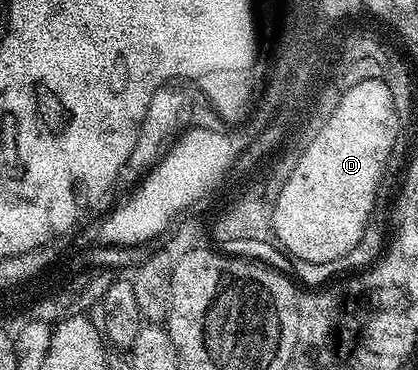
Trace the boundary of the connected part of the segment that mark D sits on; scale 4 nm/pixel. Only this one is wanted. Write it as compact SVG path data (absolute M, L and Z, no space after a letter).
M371 79L347 89L338 107L324 118L315 139L302 151L276 199L272 200L273 234L276 242L281 242L293 254L294 260L331 262L342 259L359 245L365 226L372 219L369 207L378 206L377 175L381 175L381 163L386 163L385 155L392 159L398 146L397 107L389 85L381 79Z

